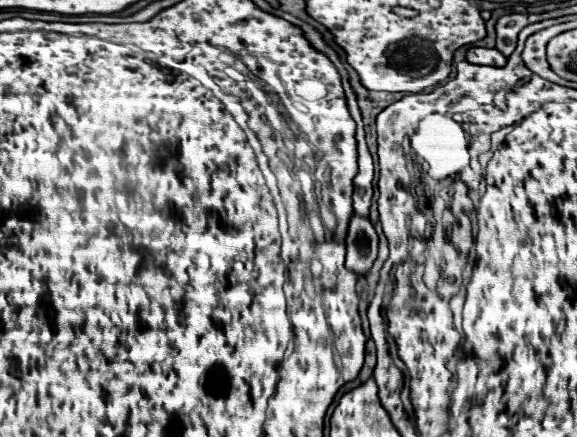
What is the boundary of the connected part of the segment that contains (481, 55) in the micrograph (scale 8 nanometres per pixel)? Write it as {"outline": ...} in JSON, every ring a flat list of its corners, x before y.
{"outline":[[469,48,467,62,481,64,481,66,505,66,507,58,497,48]]}

